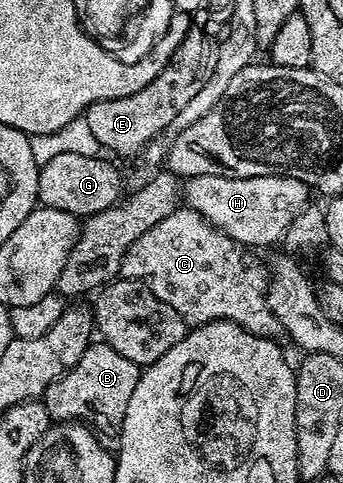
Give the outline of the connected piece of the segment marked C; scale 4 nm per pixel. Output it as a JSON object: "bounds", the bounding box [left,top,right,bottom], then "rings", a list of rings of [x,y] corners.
{"bounds":[119,207,279,338],"rings":[[[180,207],[149,227],[129,251],[119,268],[129,281],[142,281],[161,303],[169,303],[188,327],[210,321],[232,321],[259,337],[278,338],[279,320],[267,302],[268,266],[246,257],[244,246],[211,225],[196,209]]]}

